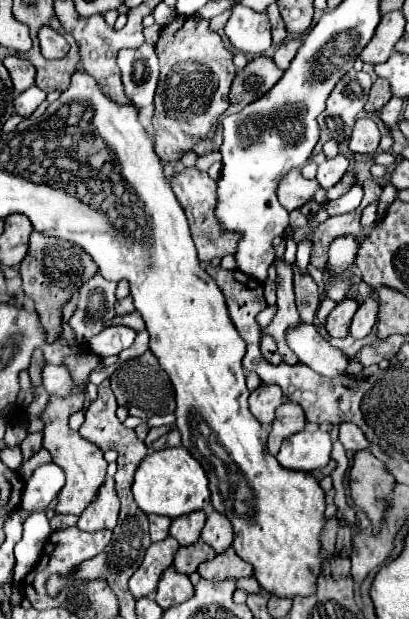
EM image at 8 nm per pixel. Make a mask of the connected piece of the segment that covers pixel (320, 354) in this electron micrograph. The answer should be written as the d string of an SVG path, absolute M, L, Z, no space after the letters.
M303 323L297 329L289 331L289 347L295 351L301 363L311 367L313 371L325 375L325 377L337 377L345 375L349 367L349 357L333 347L329 341L325 341L315 325Z

